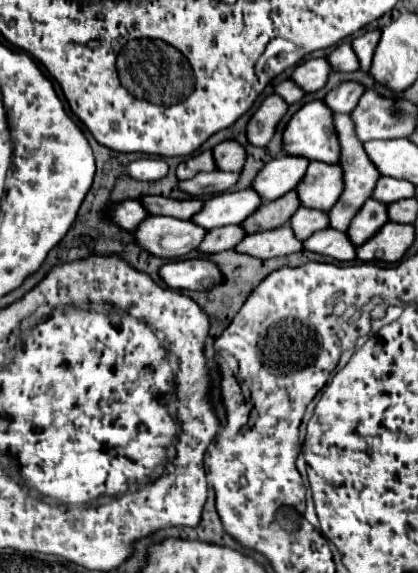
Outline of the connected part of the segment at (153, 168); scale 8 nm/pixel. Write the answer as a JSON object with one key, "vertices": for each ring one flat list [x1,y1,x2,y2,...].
{"vertices":[[142,158,128,166,128,174,132,178,146,180,146,182,164,178,168,174,168,170,170,170,170,166,162,158]]}

